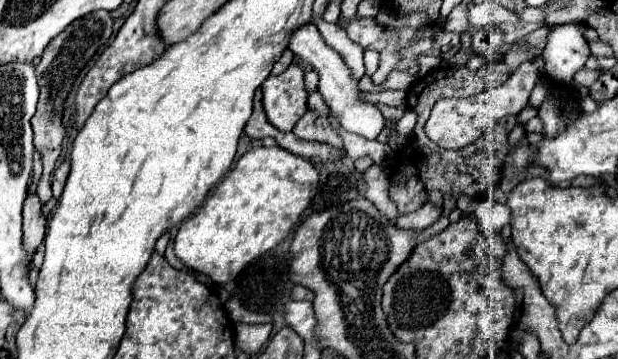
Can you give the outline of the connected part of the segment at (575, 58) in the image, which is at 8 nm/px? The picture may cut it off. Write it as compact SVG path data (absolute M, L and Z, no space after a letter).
M579 23L555 25L543 49L545 73L557 83L571 83L573 75L585 67L591 51Z

